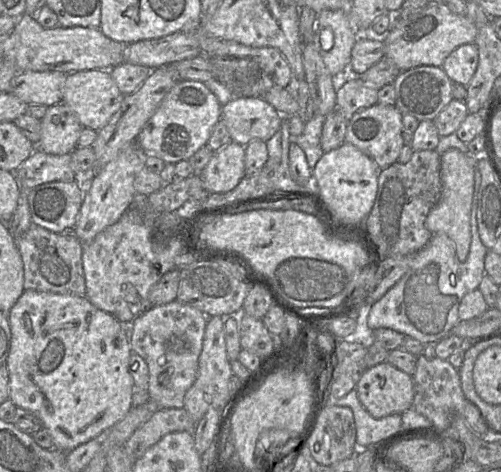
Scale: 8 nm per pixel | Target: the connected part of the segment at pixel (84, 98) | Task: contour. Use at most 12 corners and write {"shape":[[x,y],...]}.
{"shape":[[109,70],[67,74],[62,103],[98,131],[124,95]]}

